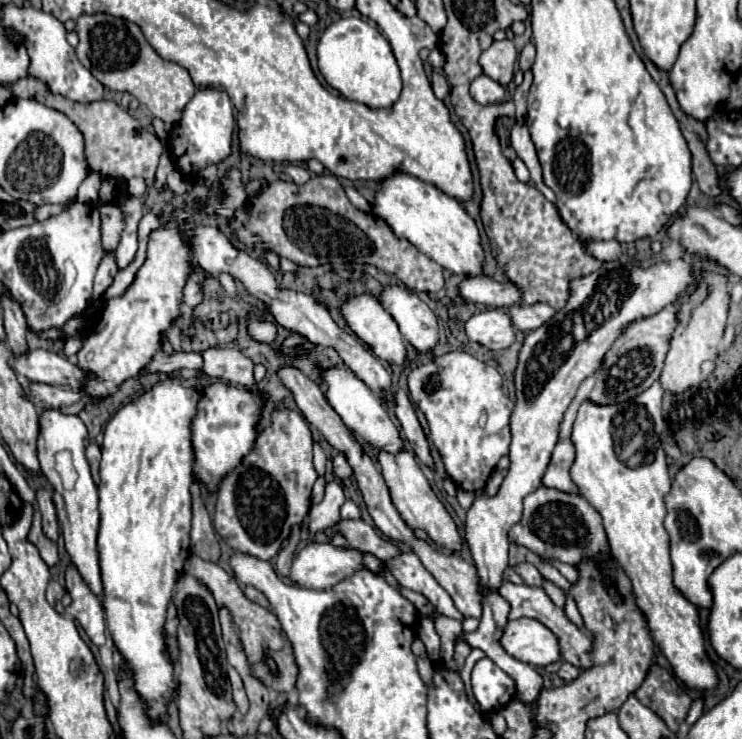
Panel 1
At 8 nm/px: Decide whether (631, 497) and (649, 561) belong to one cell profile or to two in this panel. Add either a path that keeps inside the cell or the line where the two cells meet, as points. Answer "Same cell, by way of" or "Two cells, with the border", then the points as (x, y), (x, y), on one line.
Same cell, by way of (637, 535)

